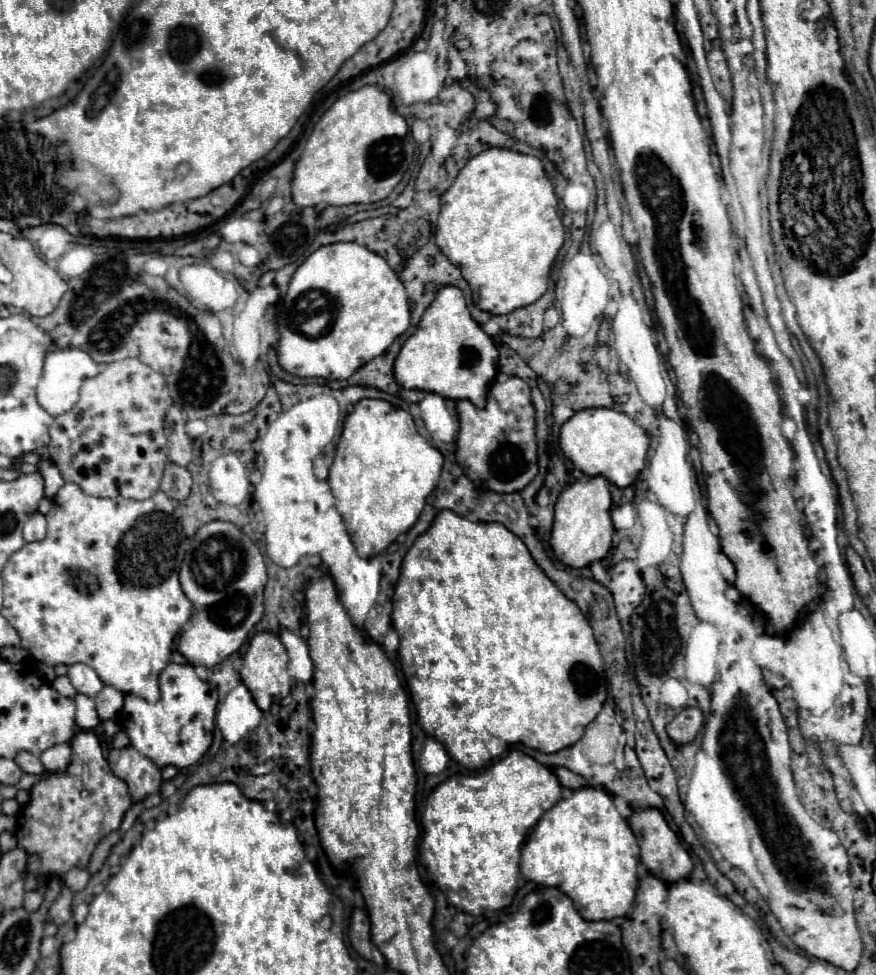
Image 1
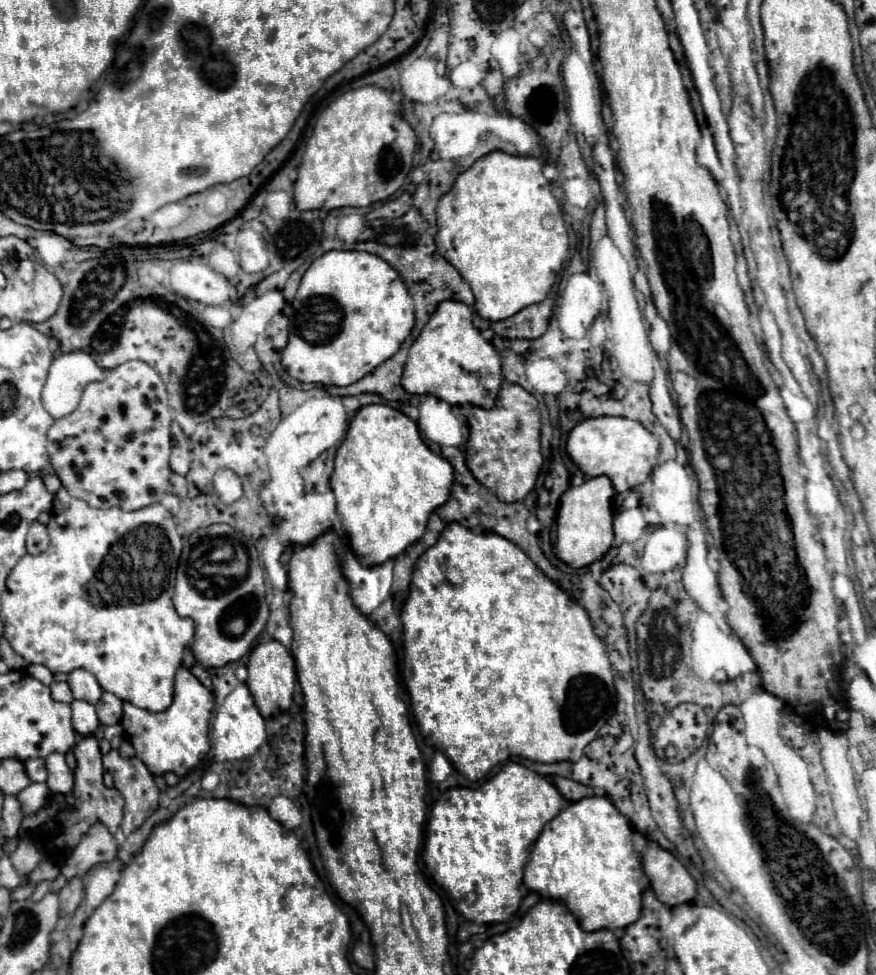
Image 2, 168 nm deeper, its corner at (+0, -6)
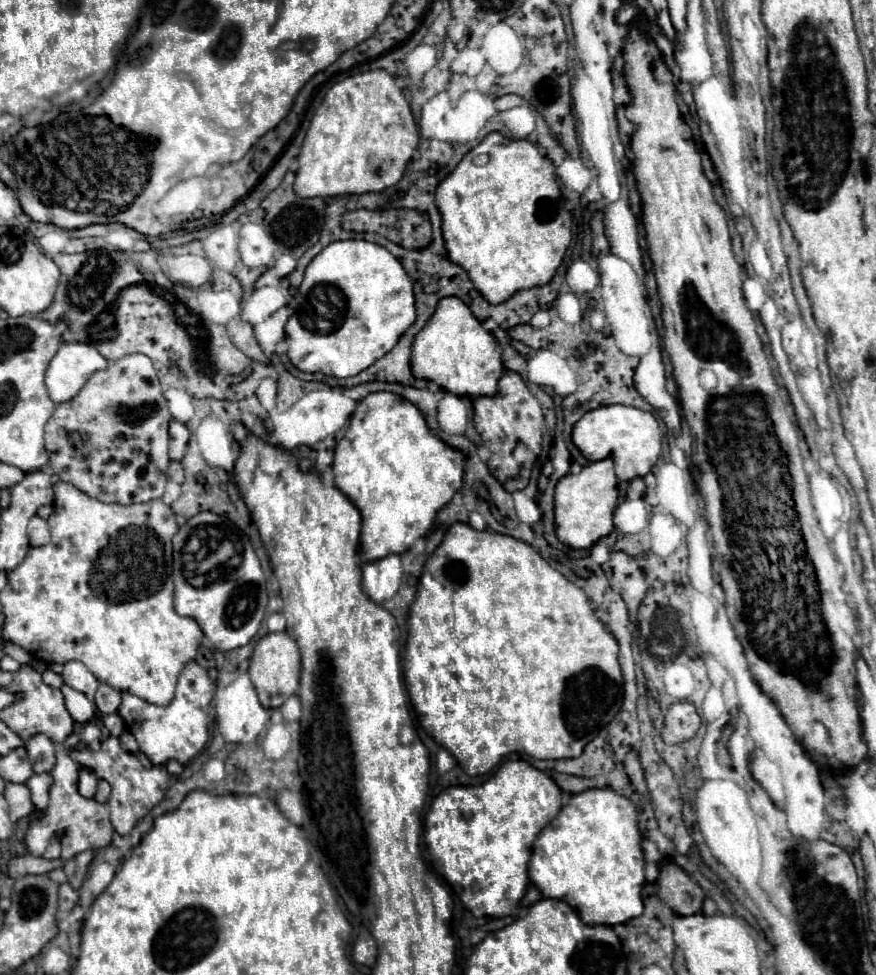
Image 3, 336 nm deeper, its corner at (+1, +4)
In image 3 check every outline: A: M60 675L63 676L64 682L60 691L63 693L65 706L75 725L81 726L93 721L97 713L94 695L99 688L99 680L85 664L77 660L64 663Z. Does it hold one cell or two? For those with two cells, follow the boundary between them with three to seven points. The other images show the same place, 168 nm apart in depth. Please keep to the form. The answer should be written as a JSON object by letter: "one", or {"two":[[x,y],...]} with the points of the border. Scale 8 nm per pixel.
{"A":{"two":[[63,684],[68,684],[93,700]]}}

